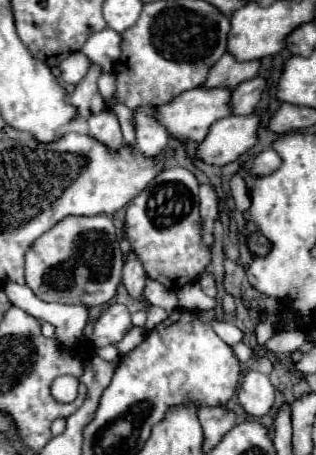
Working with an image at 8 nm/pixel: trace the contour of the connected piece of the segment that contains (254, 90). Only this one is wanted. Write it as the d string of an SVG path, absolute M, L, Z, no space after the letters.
M254 77L248 79L244 83L240 83L234 91L236 95L232 95L232 113L234 115L248 115L254 111L254 107L258 105L262 91L266 89L266 79L264 77Z

